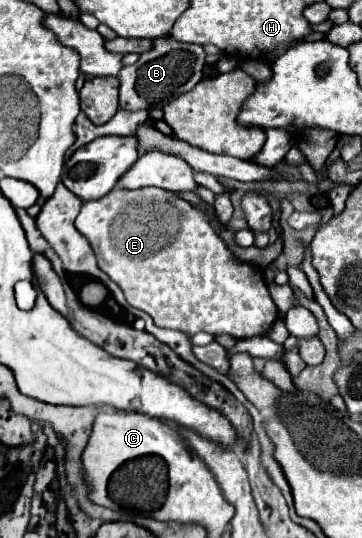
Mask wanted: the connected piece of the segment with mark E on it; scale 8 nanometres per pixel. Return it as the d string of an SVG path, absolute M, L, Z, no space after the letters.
M115 187L99 201L85 201L79 217L75 219L75 227L89 239L99 267L123 289L127 303L149 313L155 325L183 331L189 337L201 331L211 335L227 333L235 339L267 335L279 317L279 311L269 295L263 269L237 259L219 231L213 227L211 219L213 205L193 205L173 191L159 187Z

